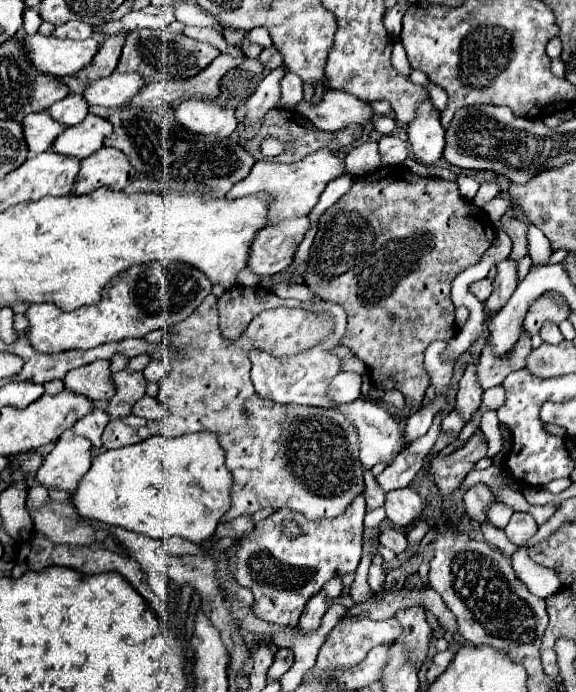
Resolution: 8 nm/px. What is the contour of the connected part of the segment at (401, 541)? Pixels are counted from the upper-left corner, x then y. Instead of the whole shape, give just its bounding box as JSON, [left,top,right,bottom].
[380,528,408,554]

